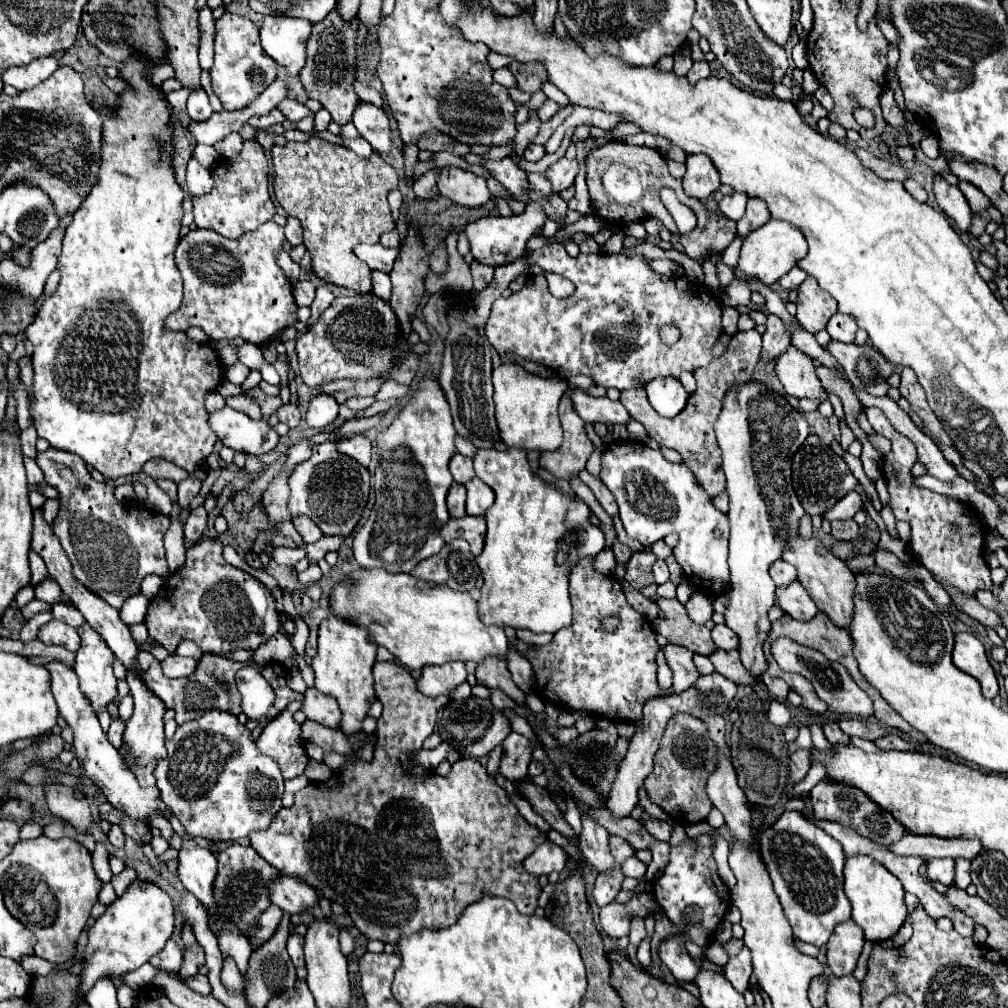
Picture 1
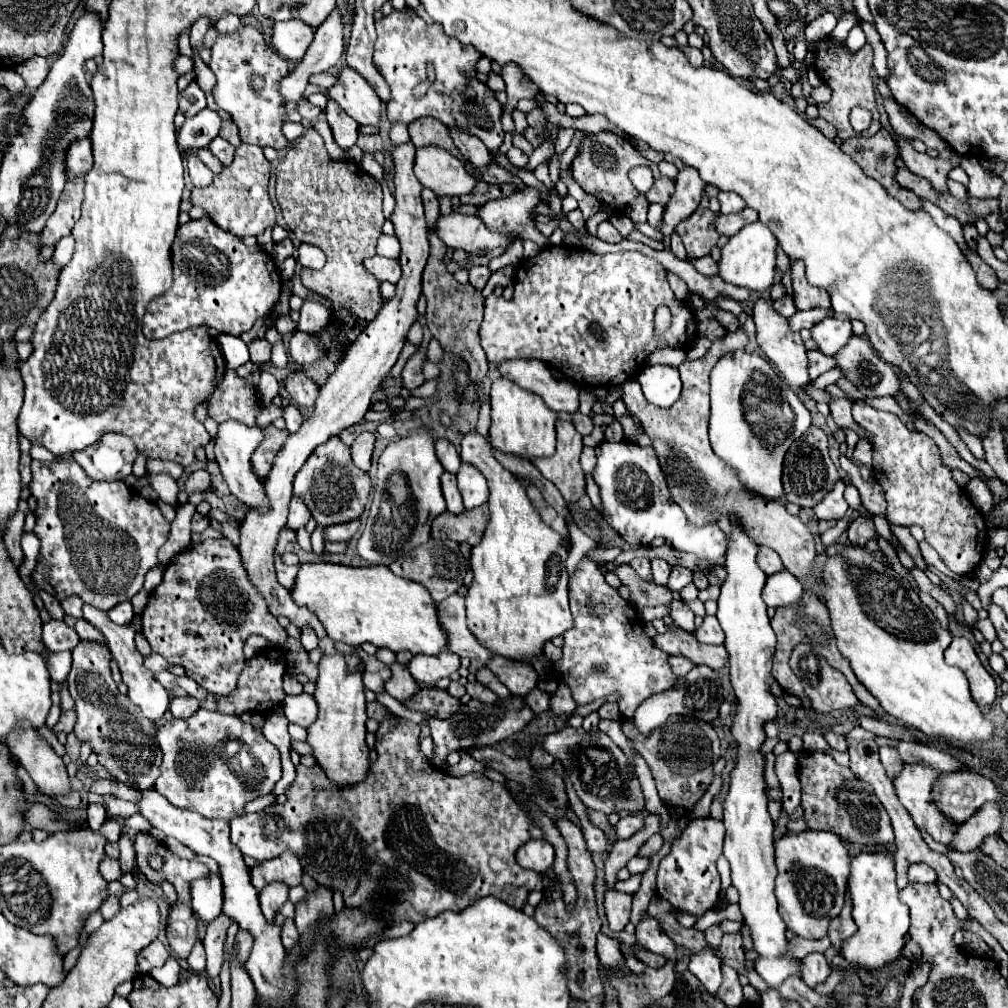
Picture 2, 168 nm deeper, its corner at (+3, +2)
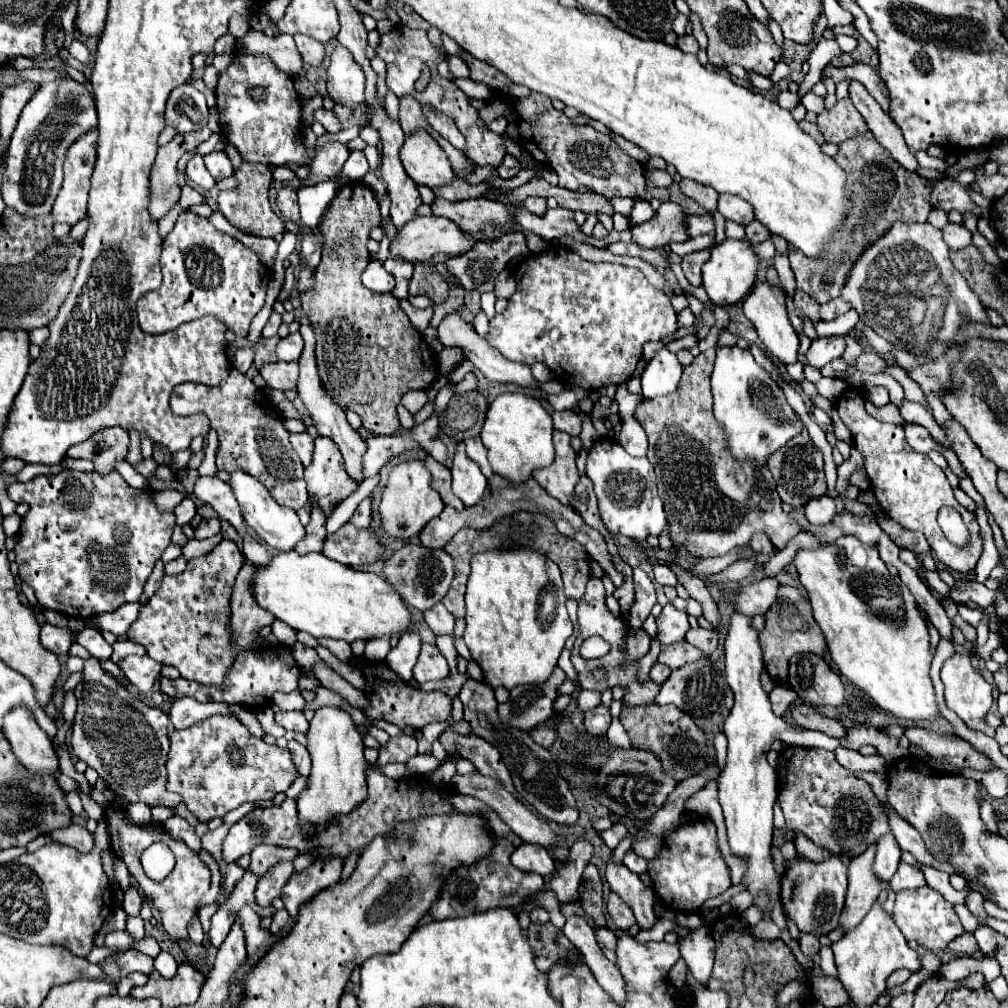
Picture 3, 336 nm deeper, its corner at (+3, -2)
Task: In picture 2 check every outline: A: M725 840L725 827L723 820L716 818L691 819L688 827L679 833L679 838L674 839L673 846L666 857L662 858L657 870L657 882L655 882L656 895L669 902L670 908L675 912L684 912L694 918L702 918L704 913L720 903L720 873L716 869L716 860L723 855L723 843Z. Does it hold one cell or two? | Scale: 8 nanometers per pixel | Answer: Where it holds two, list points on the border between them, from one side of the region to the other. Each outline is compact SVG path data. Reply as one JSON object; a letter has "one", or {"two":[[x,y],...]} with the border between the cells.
{"A":"one"}

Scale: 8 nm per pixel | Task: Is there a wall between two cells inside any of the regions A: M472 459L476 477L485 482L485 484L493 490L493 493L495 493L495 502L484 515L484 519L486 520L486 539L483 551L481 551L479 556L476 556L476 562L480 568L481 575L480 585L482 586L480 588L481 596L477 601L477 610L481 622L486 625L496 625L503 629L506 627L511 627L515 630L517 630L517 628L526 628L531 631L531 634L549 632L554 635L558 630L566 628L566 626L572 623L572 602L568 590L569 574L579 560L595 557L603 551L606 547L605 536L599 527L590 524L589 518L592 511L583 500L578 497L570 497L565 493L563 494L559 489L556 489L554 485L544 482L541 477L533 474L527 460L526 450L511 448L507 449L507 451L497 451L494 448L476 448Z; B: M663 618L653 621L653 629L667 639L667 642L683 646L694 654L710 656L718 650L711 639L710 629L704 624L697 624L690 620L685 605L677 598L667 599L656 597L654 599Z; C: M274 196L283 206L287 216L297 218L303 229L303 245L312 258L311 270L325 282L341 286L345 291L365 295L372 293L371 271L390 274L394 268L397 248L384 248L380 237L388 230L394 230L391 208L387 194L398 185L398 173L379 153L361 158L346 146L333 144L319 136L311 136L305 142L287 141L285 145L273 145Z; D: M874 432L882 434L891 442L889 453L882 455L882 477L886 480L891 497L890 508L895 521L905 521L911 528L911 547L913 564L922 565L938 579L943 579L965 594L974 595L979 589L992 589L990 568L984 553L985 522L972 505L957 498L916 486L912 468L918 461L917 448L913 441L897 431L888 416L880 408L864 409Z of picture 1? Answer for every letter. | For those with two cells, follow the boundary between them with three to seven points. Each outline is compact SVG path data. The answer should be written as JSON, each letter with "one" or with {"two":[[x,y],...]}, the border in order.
{"A":"one","B":"one","C":{"two":[[379,243],[357,242],[352,247],[354,254],[371,270]]},"D":"one"}

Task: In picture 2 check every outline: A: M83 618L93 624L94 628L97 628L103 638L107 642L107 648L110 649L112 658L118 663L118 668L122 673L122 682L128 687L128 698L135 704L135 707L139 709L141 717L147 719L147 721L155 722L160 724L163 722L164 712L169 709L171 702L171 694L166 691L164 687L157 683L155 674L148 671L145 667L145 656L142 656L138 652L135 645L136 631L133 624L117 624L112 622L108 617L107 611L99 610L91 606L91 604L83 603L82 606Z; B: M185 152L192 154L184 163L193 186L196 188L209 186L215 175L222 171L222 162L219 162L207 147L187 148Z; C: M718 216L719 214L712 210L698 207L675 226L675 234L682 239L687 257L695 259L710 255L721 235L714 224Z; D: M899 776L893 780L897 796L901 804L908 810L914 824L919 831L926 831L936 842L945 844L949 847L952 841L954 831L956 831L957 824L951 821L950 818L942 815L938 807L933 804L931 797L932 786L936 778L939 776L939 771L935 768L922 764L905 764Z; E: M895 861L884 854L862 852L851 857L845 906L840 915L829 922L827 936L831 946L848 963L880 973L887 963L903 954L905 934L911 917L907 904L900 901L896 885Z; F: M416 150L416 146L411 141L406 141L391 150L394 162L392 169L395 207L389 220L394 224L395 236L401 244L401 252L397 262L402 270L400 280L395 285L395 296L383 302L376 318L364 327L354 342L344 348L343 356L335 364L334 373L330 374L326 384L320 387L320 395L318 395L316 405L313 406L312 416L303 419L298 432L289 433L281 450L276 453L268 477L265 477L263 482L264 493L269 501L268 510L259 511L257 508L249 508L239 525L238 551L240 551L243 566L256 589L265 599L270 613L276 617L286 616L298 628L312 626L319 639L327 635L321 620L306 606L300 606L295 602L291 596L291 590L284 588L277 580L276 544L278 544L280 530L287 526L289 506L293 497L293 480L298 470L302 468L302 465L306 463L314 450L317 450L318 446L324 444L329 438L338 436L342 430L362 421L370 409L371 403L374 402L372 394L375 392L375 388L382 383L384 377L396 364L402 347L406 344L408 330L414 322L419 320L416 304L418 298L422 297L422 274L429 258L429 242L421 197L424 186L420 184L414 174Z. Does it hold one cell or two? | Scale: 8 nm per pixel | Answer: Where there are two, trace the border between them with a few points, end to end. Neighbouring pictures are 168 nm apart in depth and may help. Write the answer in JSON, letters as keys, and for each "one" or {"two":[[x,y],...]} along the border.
{"A":"one","B":{"two":[[192,156],[199,156],[200,160],[214,175]]},"C":"one","D":"one","E":{"two":[[848,892],[852,907],[850,915],[855,923],[856,930],[841,946],[841,952]]},"F":"one"}

